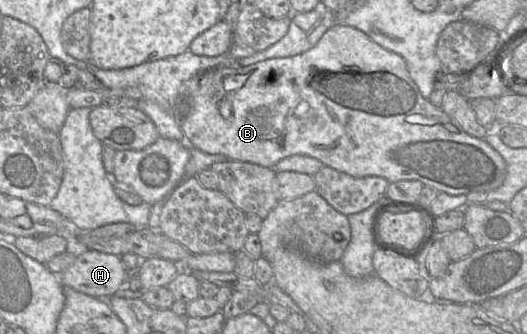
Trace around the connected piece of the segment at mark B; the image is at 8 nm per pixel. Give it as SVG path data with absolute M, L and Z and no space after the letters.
M335 24L314 47L296 56L272 58L242 68L216 67L206 70L185 83L185 95L188 99L188 107L180 122L185 142L190 147L196 147L208 154L225 155L230 161L249 162L271 168L289 156L307 155L355 178L378 176L390 183L417 180L438 192L450 195L492 191L500 187L506 177L505 160L484 138L479 139L466 133L441 108L437 108L422 96L418 86L410 77L403 57L381 47L364 32L350 26Z

